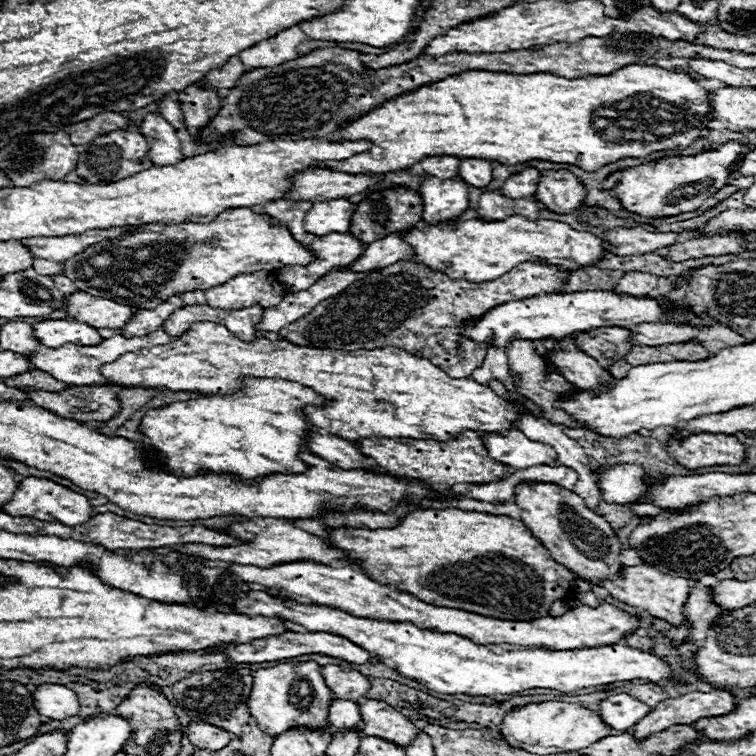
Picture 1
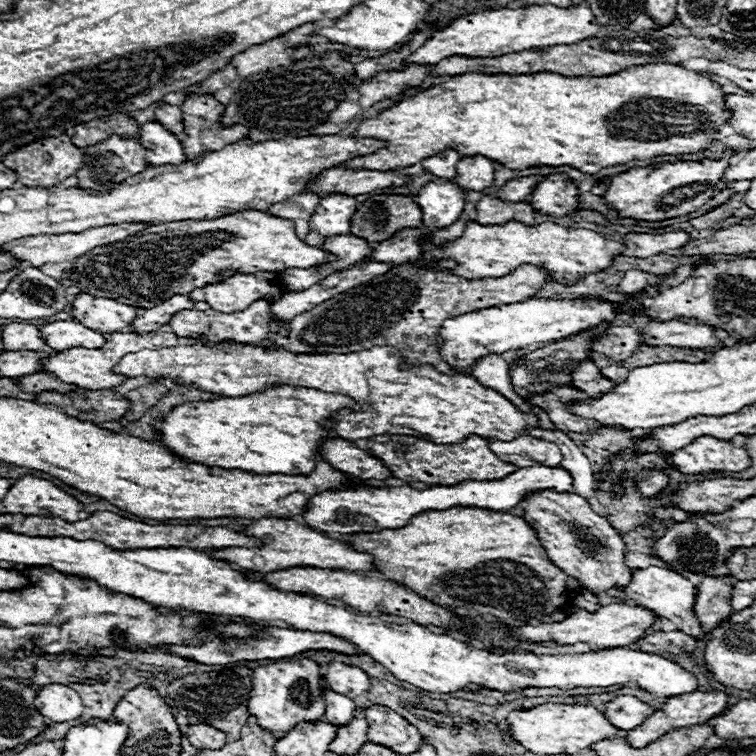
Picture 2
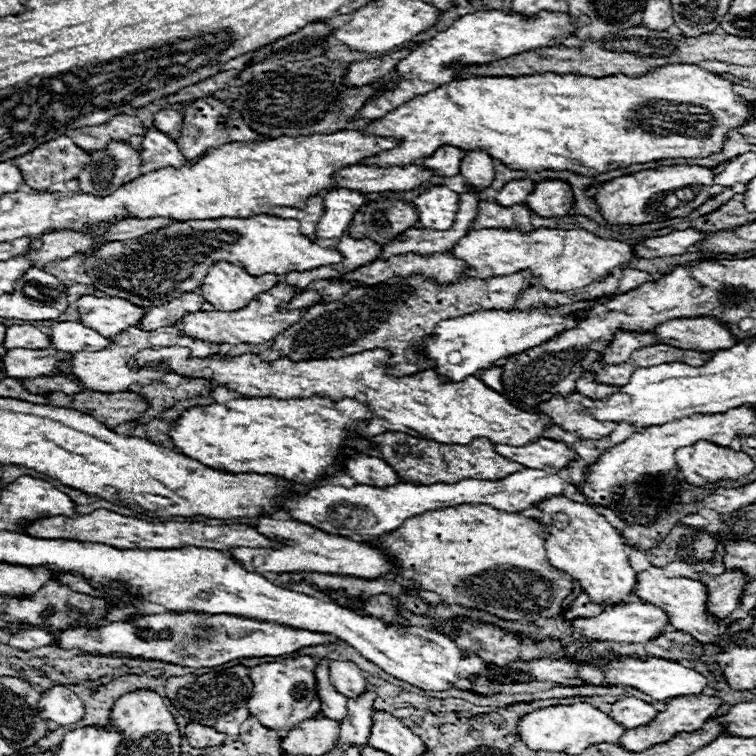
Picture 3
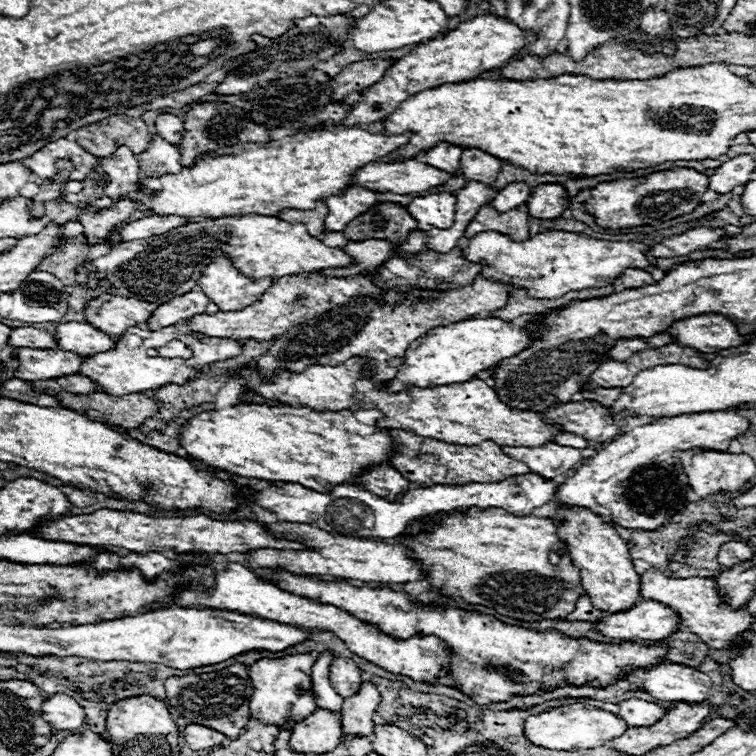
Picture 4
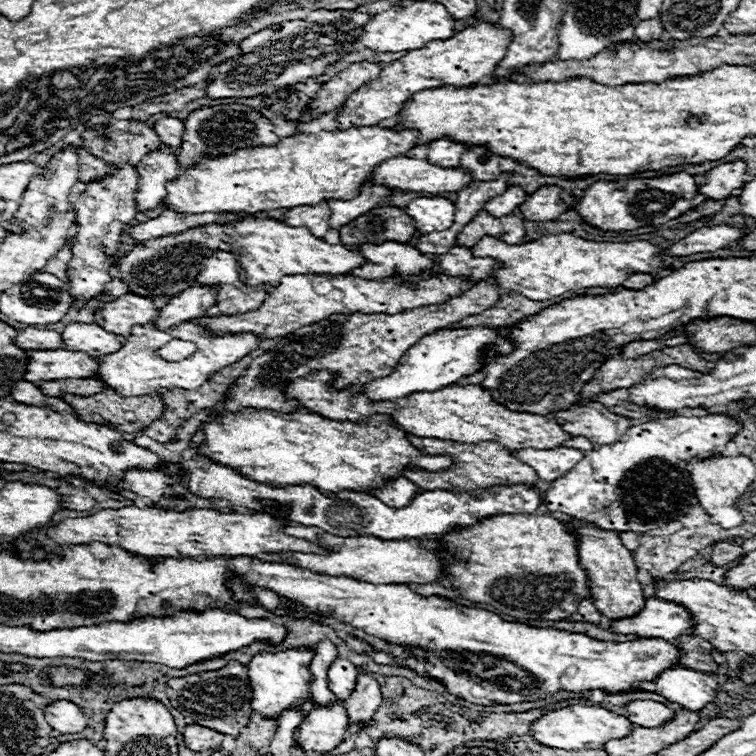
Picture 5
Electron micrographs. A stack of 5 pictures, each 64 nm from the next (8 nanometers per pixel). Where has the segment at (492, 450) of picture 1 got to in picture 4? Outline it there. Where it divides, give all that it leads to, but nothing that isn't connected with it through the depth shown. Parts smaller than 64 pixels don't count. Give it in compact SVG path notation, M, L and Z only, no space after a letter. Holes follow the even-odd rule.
M548 442L544 446L536 446L536 448L502 446L502 450L510 458L524 462L532 472L538 472L544 478L556 478L562 472L566 472L568 468L572 468L578 460L582 460L580 450L570 448L570 446L560 446L554 442Z

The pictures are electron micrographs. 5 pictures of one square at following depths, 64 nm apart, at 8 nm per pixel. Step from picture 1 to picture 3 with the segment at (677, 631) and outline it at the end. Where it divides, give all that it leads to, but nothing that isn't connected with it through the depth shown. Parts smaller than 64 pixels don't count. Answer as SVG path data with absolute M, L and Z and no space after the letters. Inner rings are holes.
M728 570L724 574L718 574L716 578L706 582L708 590L708 618L714 622L722 622L730 618L730 614L738 608L738 600L742 596L744 584L750 582L742 572L738 570Z

